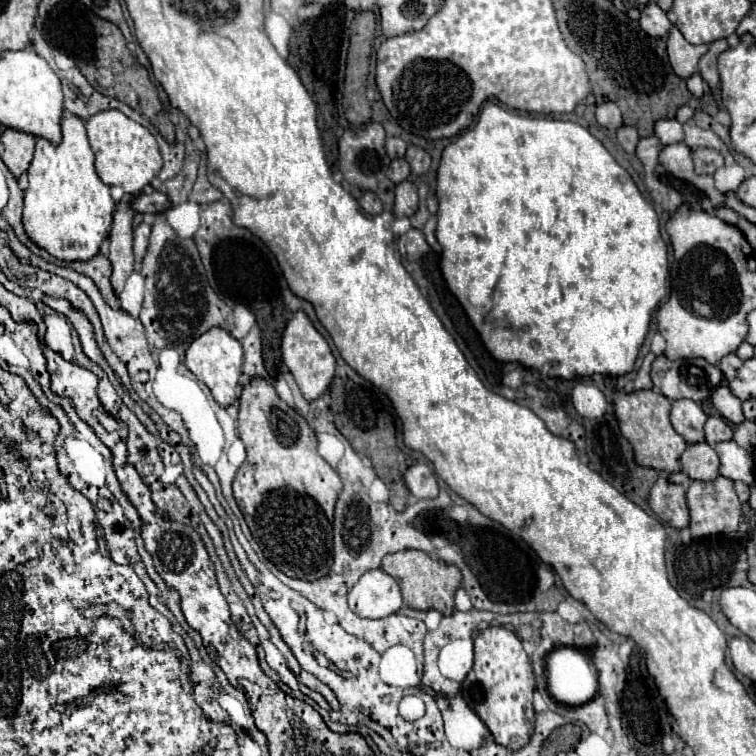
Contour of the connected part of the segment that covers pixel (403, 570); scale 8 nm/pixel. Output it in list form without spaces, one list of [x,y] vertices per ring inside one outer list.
[[[399,550],[393,554],[387,554],[383,558],[381,568],[391,574],[393,578],[399,578],[399,588],[403,592],[403,600],[409,608],[415,610],[439,610],[443,614],[451,614],[455,610],[453,596],[455,590],[461,586],[461,572],[453,564],[445,564],[441,560],[433,560],[429,554],[421,550]]]

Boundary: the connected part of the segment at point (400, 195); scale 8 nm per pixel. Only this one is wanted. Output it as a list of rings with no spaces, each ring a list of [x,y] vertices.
[[[411,180],[399,182],[395,186],[395,210],[393,214],[397,218],[413,216],[417,212],[417,188]]]

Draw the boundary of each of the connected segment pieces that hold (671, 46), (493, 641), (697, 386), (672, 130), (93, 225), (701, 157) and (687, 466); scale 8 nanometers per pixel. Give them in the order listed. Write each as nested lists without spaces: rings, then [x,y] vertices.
[[[675,26],[669,30],[669,40],[667,40],[669,62],[675,74],[681,78],[689,78],[697,70],[697,62],[707,52],[707,48],[709,48],[707,44],[689,44]]]
[[[487,626],[477,632],[475,664],[467,674],[461,690],[465,702],[479,714],[497,744],[509,750],[519,750],[529,742],[535,722],[535,710],[531,700],[535,690],[535,678],[531,670],[531,660],[513,630],[505,626]]]
[[[661,354],[651,364],[651,380],[669,400],[691,398],[701,402],[721,384],[723,374],[715,364],[709,364],[703,358],[669,360]]]
[[[663,118],[655,124],[655,136],[667,146],[667,144],[677,144],[685,138],[683,134],[683,124],[677,122],[675,118]]]
[[[65,116],[61,120],[61,134],[63,134],[63,138],[59,144],[51,144],[47,138],[37,138],[35,156],[33,156],[31,166],[27,170],[29,186],[25,190],[23,224],[25,224],[27,236],[37,246],[41,246],[49,254],[57,256],[59,260],[65,260],[65,262],[89,260],[99,252],[103,238],[111,232],[115,202],[111,198],[109,186],[101,182],[101,178],[95,170],[95,156],[93,156],[93,150],[89,146],[85,122],[79,116]]]
[[[701,148],[693,150],[693,162],[695,162],[695,174],[713,174],[717,168],[723,166],[723,156],[717,150]]]
[[[707,442],[687,444],[685,452],[681,454],[683,472],[689,474],[691,480],[713,480],[719,476],[719,458],[713,446]]]

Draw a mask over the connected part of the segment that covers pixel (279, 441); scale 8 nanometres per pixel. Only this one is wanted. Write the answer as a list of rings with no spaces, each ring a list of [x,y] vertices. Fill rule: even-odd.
[[[251,378],[239,396],[239,438],[245,442],[247,458],[233,480],[233,496],[251,528],[253,538],[261,544],[263,554],[281,572],[293,578],[317,580],[323,578],[333,564],[333,510],[343,488],[339,474],[319,456],[315,432],[307,420],[287,406],[265,378]]]

